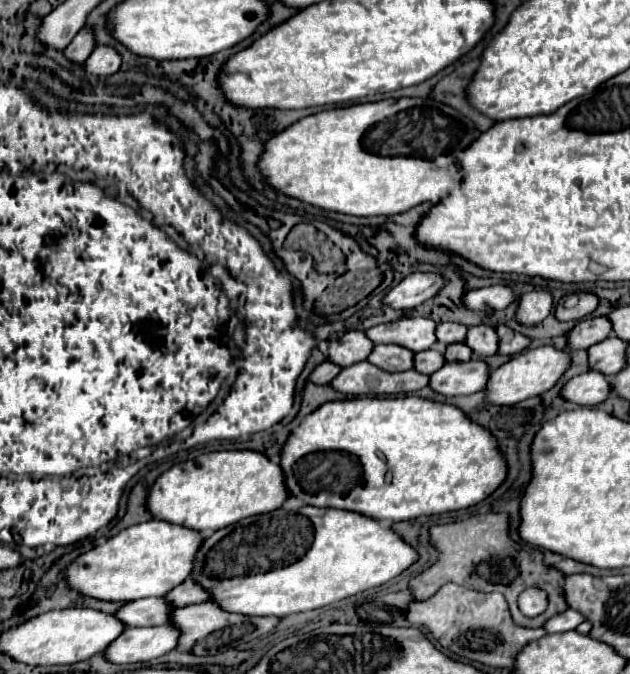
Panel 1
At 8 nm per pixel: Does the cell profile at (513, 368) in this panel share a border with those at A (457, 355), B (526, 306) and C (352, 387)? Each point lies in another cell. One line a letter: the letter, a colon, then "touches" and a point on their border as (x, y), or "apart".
A: apart
B: apart
C: apart

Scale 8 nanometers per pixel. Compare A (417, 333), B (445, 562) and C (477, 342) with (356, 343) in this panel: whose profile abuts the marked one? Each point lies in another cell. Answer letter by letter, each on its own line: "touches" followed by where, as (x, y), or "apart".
A: touches (370, 339)
B: apart
C: apart

